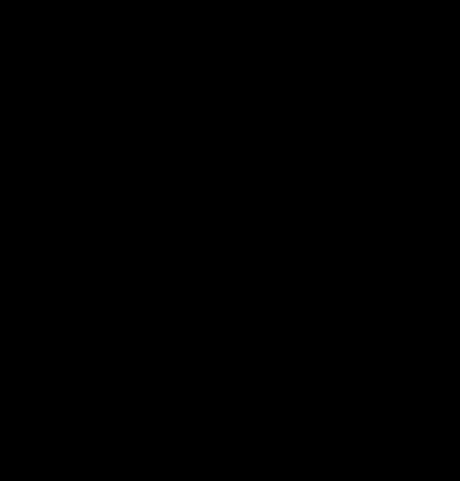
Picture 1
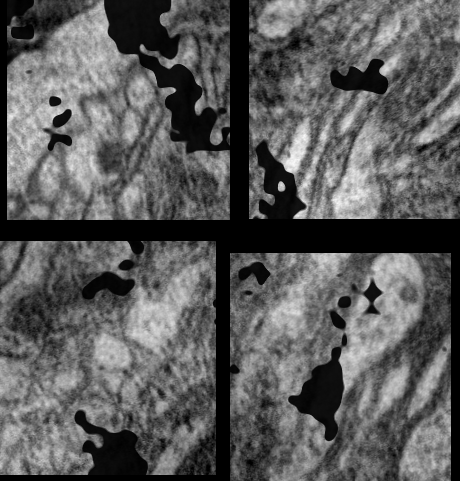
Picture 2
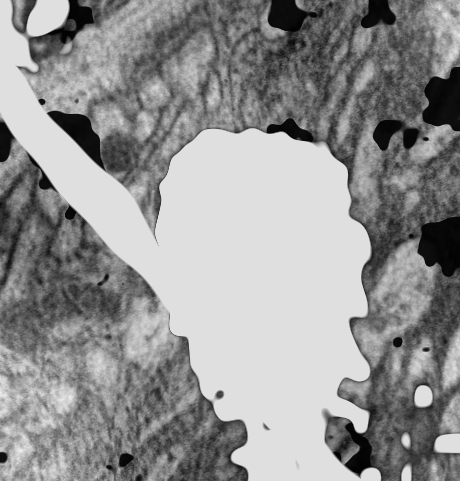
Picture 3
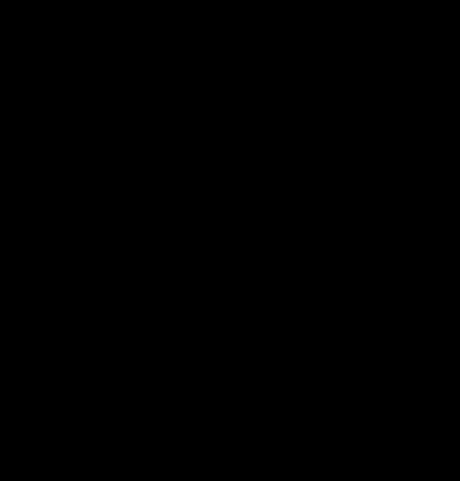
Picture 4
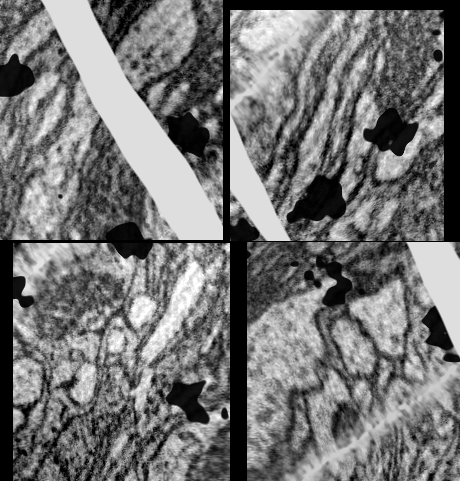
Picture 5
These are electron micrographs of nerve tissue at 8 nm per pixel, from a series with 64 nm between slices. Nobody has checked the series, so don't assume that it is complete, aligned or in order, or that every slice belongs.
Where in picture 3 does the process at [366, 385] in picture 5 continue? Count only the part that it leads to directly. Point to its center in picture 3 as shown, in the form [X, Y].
[146, 121]

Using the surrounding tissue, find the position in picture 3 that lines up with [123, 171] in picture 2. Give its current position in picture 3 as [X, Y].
[131, 169]

